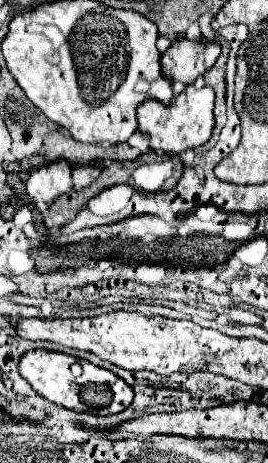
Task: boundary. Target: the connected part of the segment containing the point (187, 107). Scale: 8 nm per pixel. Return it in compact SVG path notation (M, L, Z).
M187 85L181 95L173 99L169 107L163 107L163 103L157 101L145 101L137 109L137 121L139 129L151 137L151 149L161 151L161 153L171 153L179 155L185 149L195 149L203 145L213 131L213 103L215 103L215 93L213 87L195 87Z

